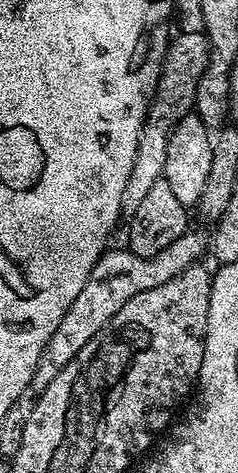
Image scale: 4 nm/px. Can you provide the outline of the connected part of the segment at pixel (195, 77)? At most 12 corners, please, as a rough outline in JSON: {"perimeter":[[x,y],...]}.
{"perimeter":[[204,33],[170,41],[121,208],[162,181],[169,133],[194,109]]}

